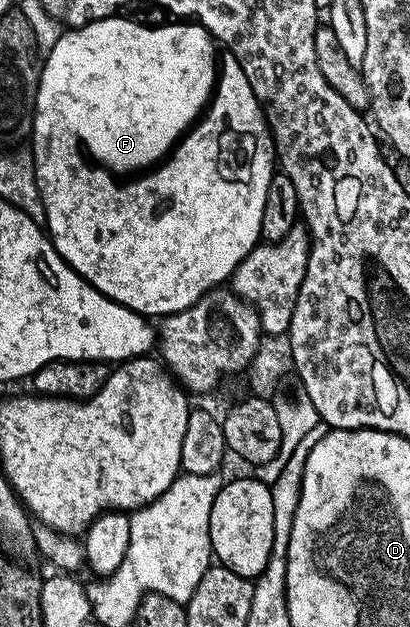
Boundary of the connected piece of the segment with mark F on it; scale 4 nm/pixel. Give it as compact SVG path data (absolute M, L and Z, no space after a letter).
M122 17L97 19L83 27L67 30L67 35L55 41L47 59L45 56L34 110L34 176L44 201L44 227L62 260L112 301L140 315L165 317L188 309L201 295L225 284L222 282L233 276L240 261L244 261L250 250L258 246L262 239L264 201L268 197L268 185L276 174L274 137L270 134L270 124L266 122L266 112L256 93L252 93L252 85L248 85L248 77L244 77L244 69L240 69L234 56L225 56L218 84L214 87L215 44L205 27L192 21L145 27L134 19L118 18Z

